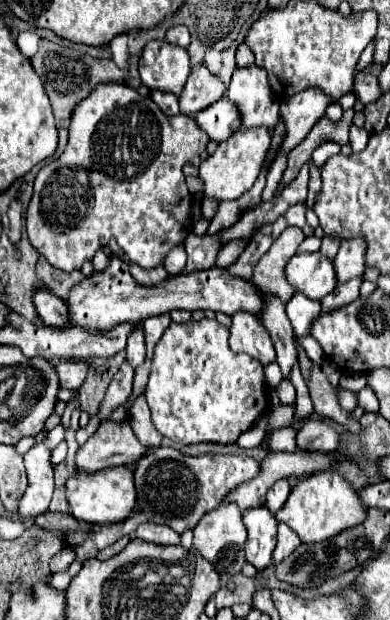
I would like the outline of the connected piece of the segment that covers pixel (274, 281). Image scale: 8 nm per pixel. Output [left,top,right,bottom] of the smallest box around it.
[253,227,305,303]

